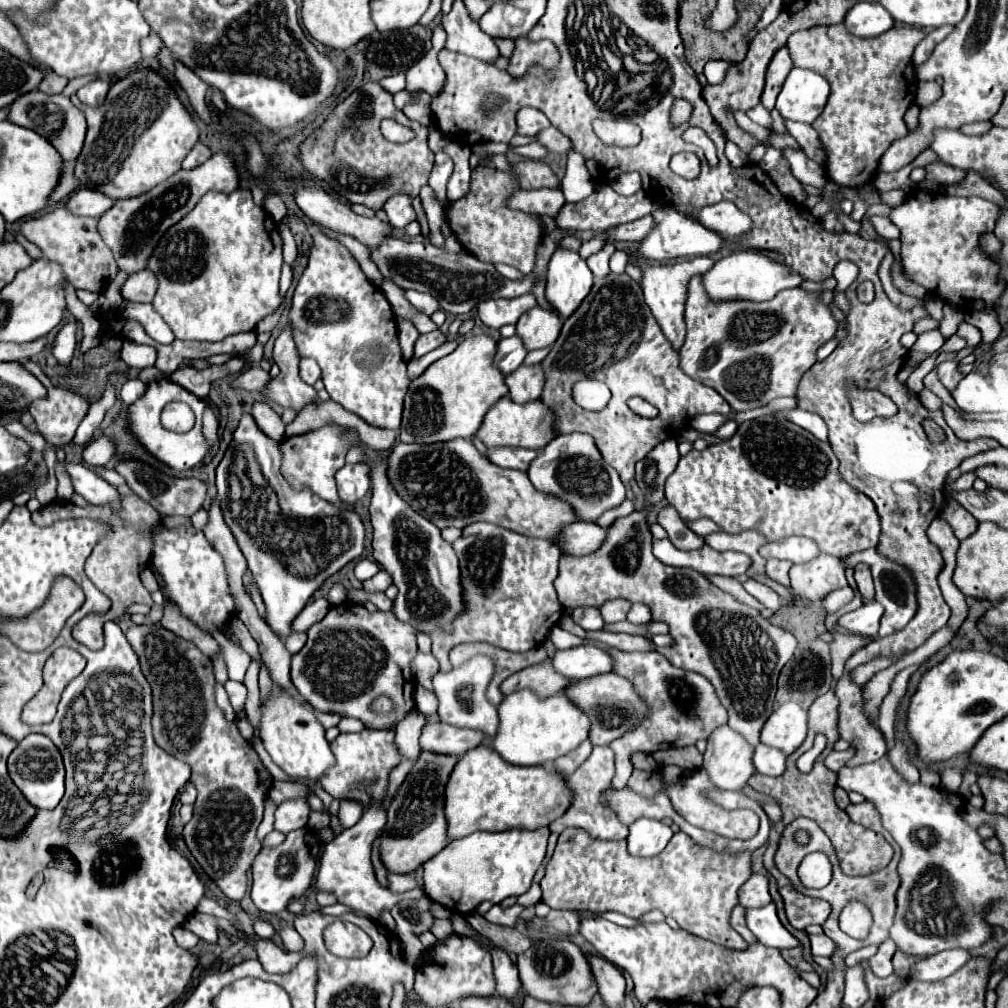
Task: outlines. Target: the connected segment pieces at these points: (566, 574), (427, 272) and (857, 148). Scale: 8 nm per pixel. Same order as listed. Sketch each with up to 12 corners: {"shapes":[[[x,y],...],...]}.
{"shapes":[[[677,441],[637,463],[645,509],[563,555],[563,607],[645,603],[671,665],[709,679],[757,745],[797,639],[653,555]],[[543,237],[523,281],[429,241],[387,239],[373,261],[403,289],[461,315],[485,299],[531,293],[557,241]],[[923,31],[787,39],[795,67],[825,75],[813,127],[839,187],[871,183],[917,91]]]}

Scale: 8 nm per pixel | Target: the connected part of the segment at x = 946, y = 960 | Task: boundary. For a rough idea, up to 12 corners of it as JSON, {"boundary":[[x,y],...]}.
{"boundary":[[947,949],[911,967],[909,977],[939,981],[955,973],[971,955]]}

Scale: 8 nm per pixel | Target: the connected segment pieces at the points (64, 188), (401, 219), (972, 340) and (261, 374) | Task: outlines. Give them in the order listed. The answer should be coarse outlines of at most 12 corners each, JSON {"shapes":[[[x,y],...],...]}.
{"shapes":[[[63,165],[63,177],[55,193],[49,207],[65,199],[75,187],[73,165]],[[393,195],[383,211],[395,229],[417,219],[407,195]],[[961,323],[957,335],[967,347],[981,343],[981,331],[971,323]],[[259,365],[231,377],[235,387],[263,391],[271,375]]]}

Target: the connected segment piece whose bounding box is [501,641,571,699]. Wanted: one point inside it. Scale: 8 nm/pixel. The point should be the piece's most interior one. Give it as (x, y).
(541, 678)

